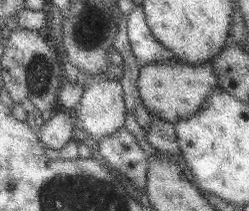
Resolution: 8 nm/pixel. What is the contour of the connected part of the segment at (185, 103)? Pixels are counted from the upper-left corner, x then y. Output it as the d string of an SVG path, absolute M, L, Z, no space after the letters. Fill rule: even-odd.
M175 58L166 62L141 65L136 85L141 105L155 116L172 123L195 114L203 106L211 91L220 87L218 76L210 63L190 65Z

